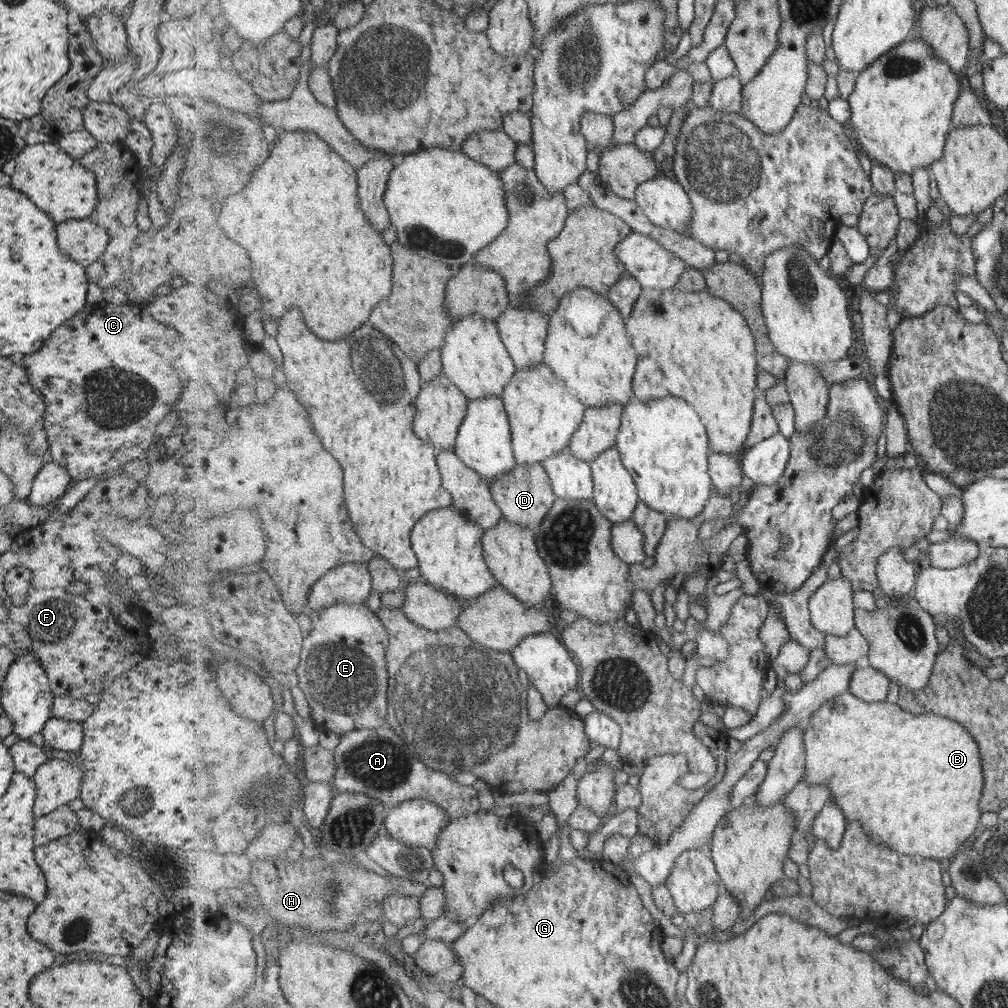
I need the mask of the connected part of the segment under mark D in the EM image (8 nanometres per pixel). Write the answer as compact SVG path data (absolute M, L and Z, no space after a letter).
M517 462L513 470L495 478L491 489L505 519L533 530L539 530L542 520L548 516L554 505L553 502L558 498L555 496L552 478L541 463L522 465Z

